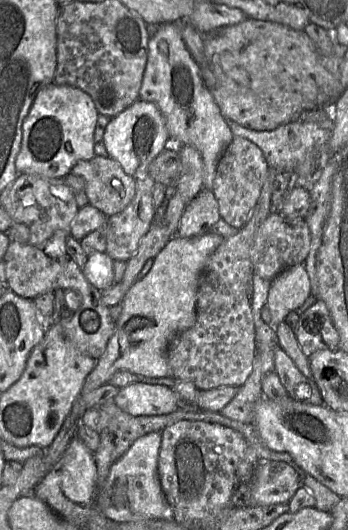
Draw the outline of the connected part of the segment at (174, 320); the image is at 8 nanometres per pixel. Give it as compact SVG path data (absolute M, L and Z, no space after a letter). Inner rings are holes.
M211 232L190 238L177 235L171 237L155 256L148 273L137 279L124 296L115 332L109 339L105 352L97 359L96 366L87 376L80 395L108 383L120 370L146 377L172 377L167 362L168 344L177 334L195 324L200 274L223 240L223 236Z

